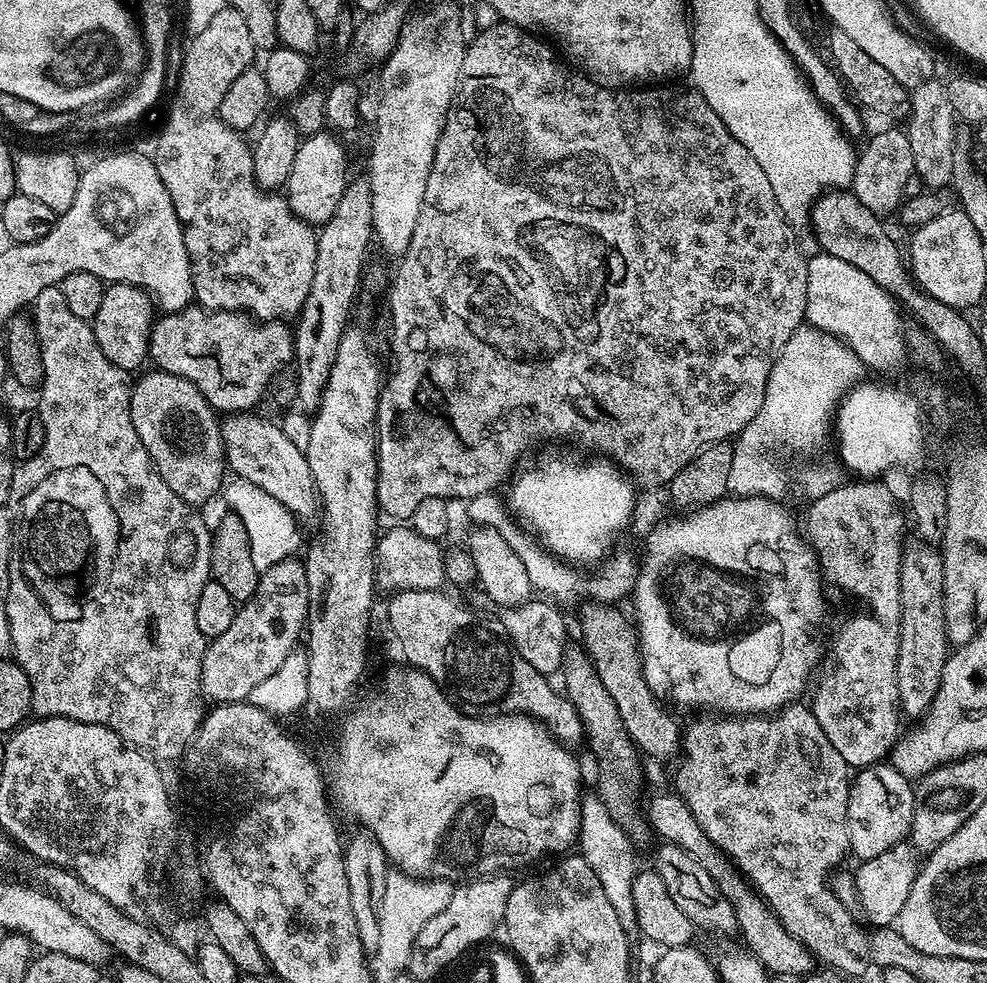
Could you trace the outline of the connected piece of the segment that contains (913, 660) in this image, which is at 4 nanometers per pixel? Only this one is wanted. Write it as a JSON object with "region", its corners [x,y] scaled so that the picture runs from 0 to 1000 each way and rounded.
{"region":[[[921,552],[912,567],[912,648],[910,649],[910,719],[917,729],[931,730],[940,723],[963,666],[956,643],[956,572],[947,556]]]}

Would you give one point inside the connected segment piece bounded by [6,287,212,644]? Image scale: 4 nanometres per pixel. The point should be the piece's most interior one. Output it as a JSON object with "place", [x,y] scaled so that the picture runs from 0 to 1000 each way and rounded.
{"place":[86,407]}

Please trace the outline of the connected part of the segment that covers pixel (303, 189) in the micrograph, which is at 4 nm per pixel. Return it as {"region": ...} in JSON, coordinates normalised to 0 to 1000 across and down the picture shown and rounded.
{"region":[[[322,132],[316,138],[307,139],[302,149],[302,157],[298,157],[298,170],[294,173],[290,188],[290,202],[294,214],[298,214],[302,222],[317,230],[328,229],[336,221],[338,214],[342,214],[342,205],[347,205],[349,190],[355,182],[349,151],[339,140],[341,141],[332,132]]]}

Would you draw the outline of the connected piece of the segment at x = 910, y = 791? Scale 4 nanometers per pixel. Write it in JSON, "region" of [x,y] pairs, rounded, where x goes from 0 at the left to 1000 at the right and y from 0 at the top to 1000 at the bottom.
{"region":[[[893,775],[882,777],[880,781],[870,782],[862,790],[859,804],[859,819],[857,820],[857,832],[859,833],[859,861],[862,870],[868,876],[890,873],[890,869],[898,869],[907,859],[917,858],[921,854],[924,844],[924,829],[926,828],[926,816],[928,808],[921,790],[916,789],[903,776]]]}

